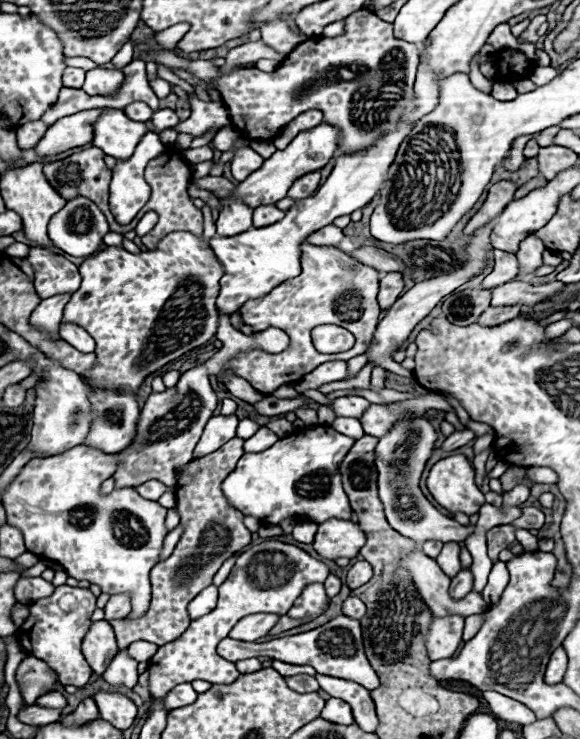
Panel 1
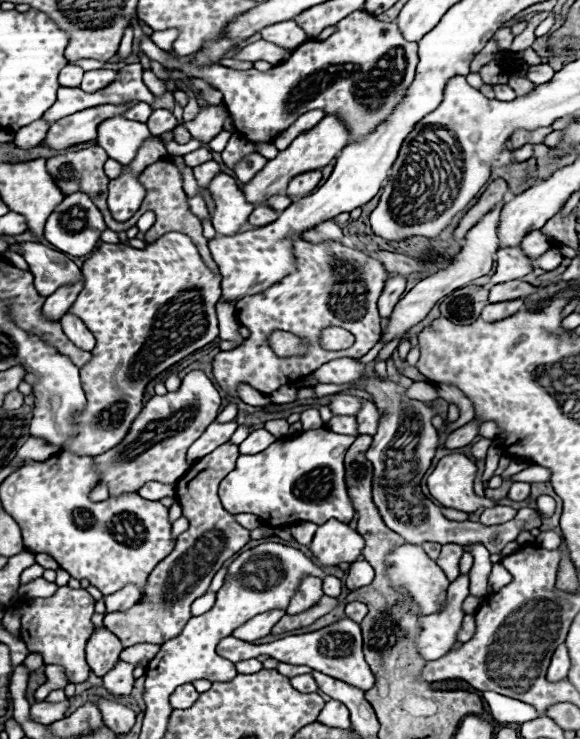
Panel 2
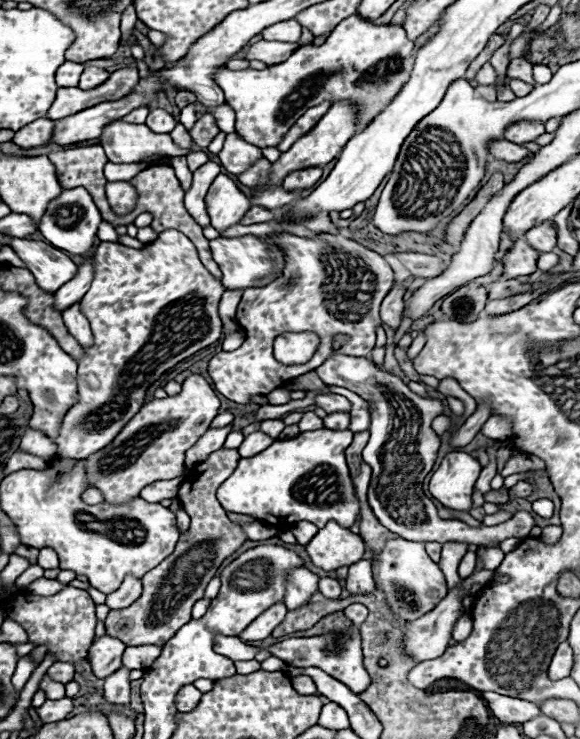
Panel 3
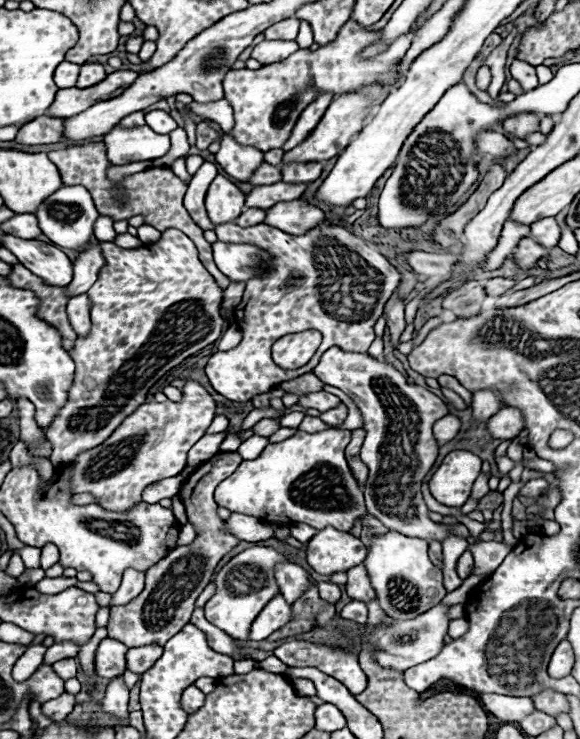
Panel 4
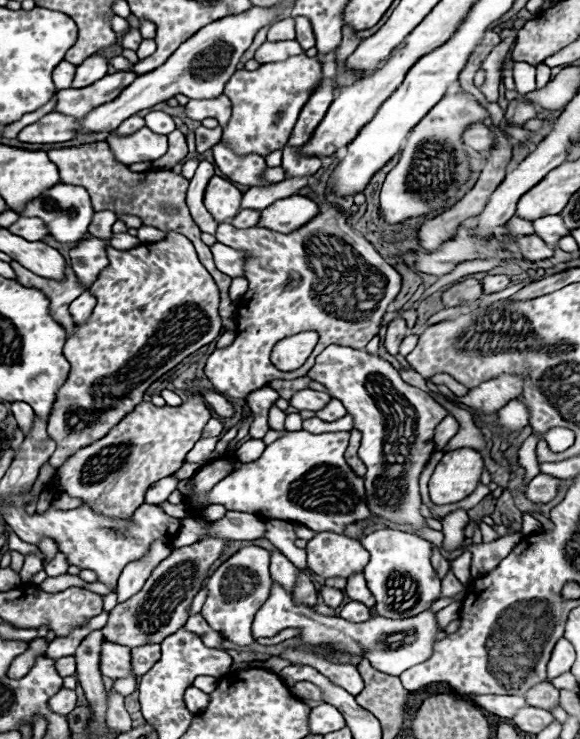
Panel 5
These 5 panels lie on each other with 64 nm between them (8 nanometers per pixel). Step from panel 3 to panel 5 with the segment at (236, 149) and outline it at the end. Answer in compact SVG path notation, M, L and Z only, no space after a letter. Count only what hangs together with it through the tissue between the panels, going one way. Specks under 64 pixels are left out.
M216 144L212 150L214 150L216 166L232 182L246 184L246 186L270 186L272 184L272 182L264 180L266 162L262 156L250 154L250 156L240 158L230 148L226 148L224 144Z

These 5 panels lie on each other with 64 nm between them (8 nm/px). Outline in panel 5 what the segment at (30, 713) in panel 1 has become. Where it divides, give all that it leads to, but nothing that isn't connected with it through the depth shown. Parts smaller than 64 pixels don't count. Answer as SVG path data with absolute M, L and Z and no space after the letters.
M62 688L56 696L50 698L48 706L50 706L52 712L70 714L76 708L76 692L74 690L68 690L68 688Z

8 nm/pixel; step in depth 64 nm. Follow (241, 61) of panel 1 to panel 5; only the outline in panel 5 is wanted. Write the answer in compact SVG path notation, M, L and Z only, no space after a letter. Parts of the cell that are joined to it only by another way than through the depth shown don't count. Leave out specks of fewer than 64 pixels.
M284 40L284 42L264 42L258 50L254 60L256 62L282 62L286 58L292 58L294 54L302 54L304 50L296 40Z

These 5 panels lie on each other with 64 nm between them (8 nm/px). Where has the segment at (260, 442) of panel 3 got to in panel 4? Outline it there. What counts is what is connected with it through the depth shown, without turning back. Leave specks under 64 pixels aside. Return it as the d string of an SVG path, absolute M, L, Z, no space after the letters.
M252 436L248 440L244 440L238 448L238 454L242 456L242 460L254 460L262 454L262 450L268 446L268 438L264 436Z

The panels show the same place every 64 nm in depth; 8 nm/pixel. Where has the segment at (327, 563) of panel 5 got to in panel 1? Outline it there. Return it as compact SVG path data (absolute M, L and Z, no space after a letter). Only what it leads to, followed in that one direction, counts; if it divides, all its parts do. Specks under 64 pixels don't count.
M330 518L318 526L312 546L322 560L352 560L354 556L358 556L358 550L364 546L364 542L366 536L358 524L354 524L352 520Z

